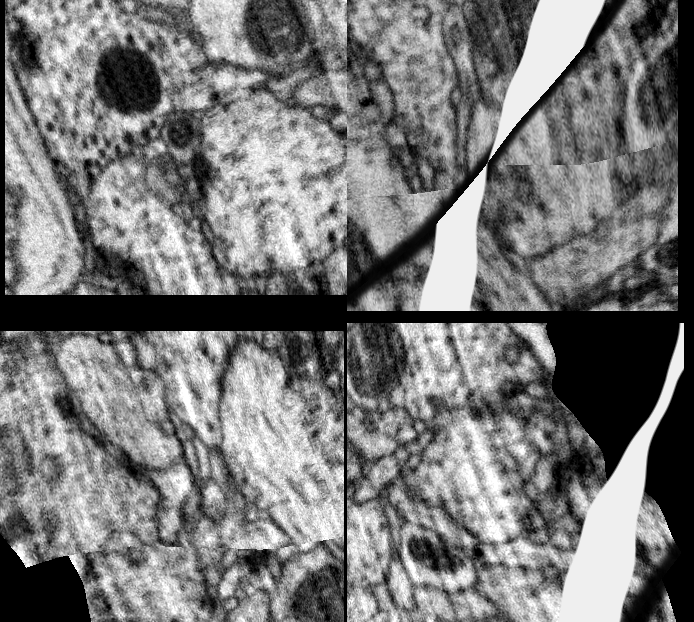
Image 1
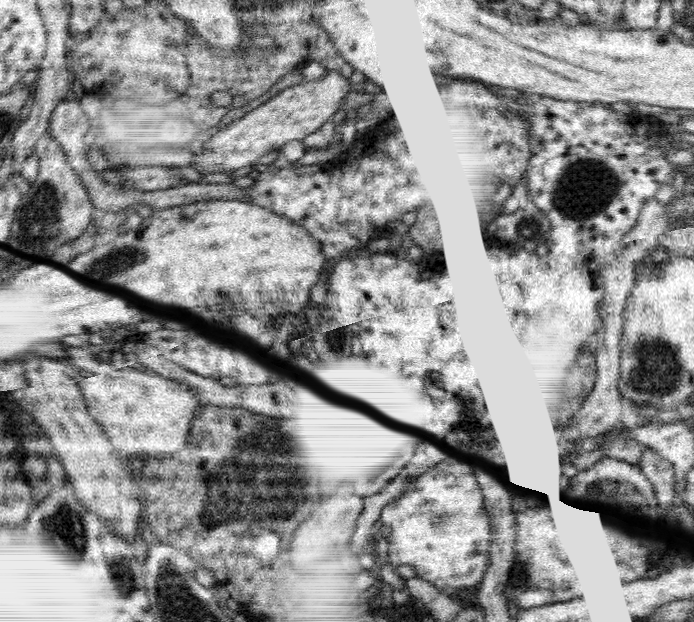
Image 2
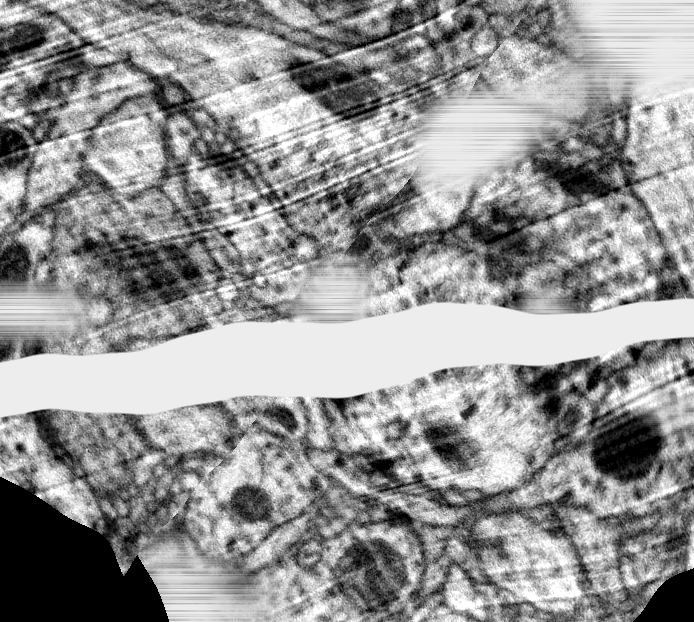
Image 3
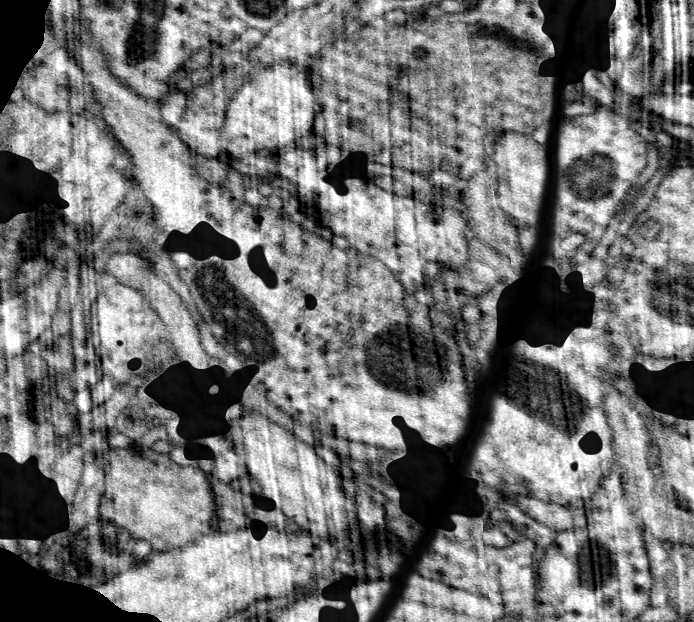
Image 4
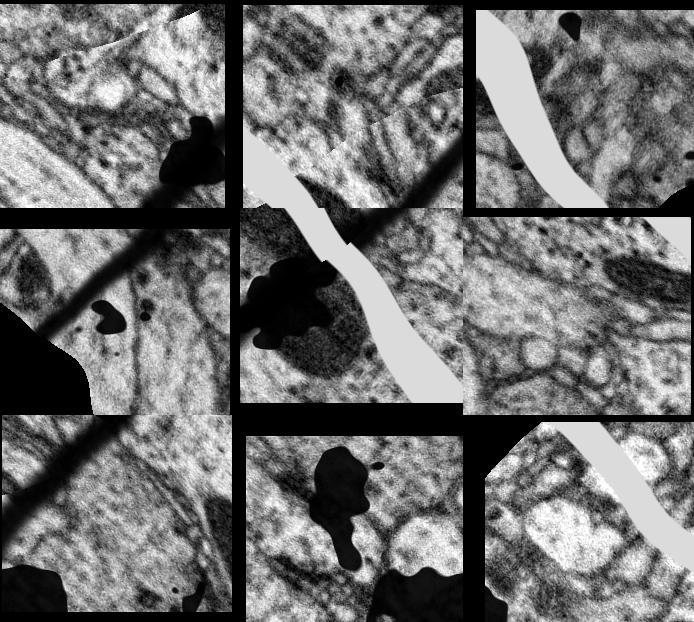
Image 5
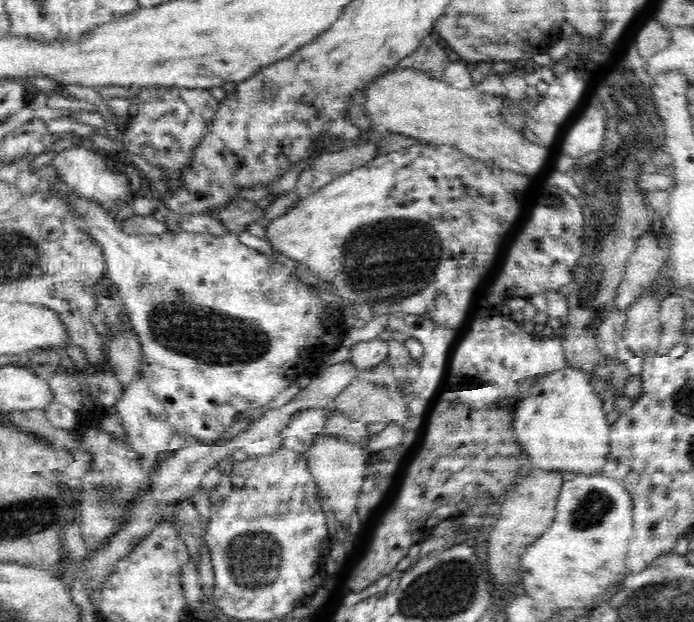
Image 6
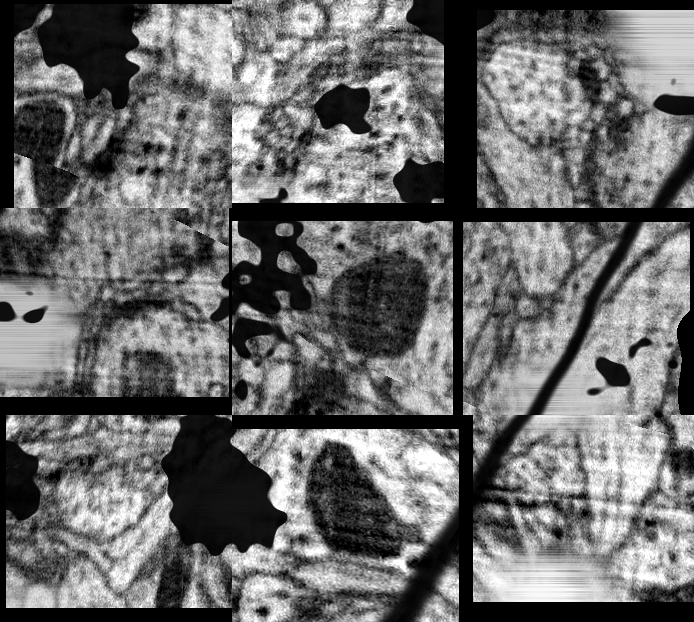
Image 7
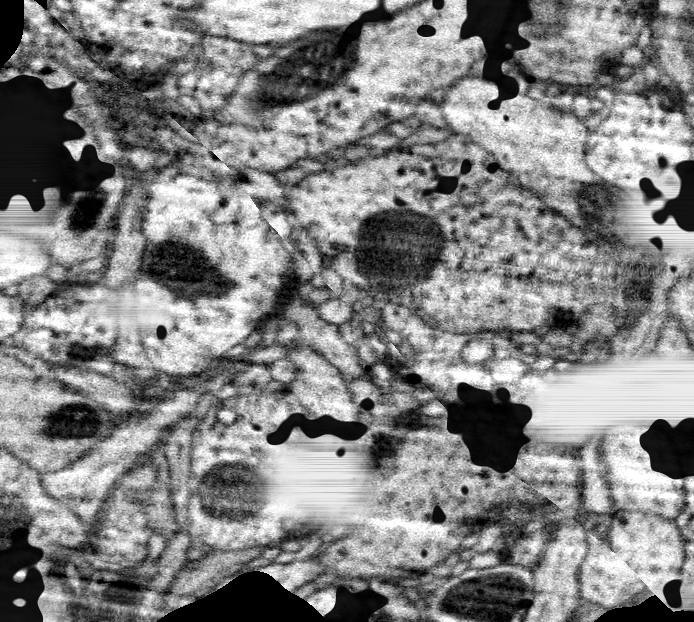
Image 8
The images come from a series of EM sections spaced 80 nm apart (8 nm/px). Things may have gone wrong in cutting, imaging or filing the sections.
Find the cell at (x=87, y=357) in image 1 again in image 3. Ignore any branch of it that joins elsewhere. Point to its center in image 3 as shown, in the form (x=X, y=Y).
(x=539, y=78)

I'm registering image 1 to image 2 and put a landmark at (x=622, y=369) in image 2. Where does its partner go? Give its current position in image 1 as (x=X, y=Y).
(x=283, y=55)

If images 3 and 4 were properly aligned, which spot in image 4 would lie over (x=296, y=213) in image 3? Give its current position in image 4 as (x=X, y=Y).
(x=363, y=267)

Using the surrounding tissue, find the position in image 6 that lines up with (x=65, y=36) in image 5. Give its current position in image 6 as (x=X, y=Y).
(x=62, y=240)

